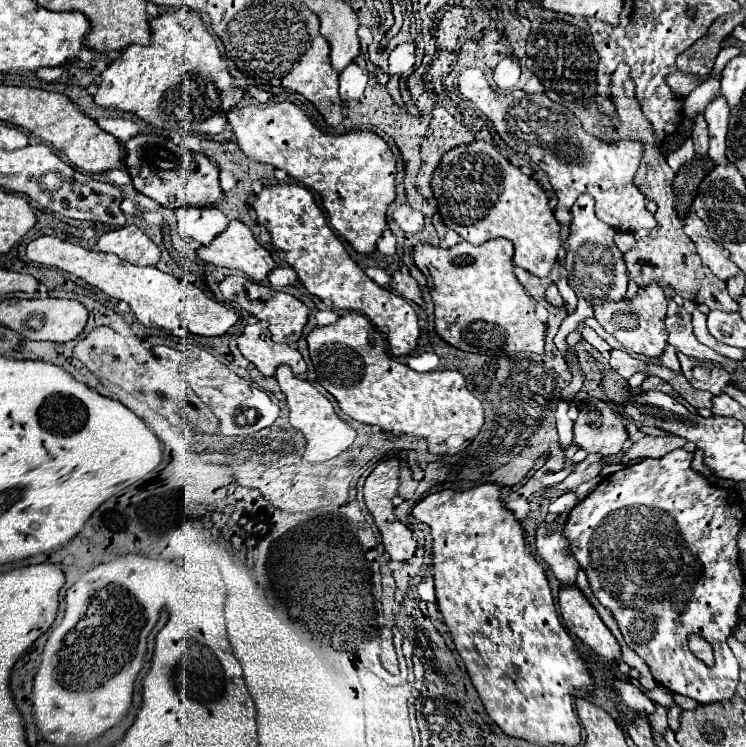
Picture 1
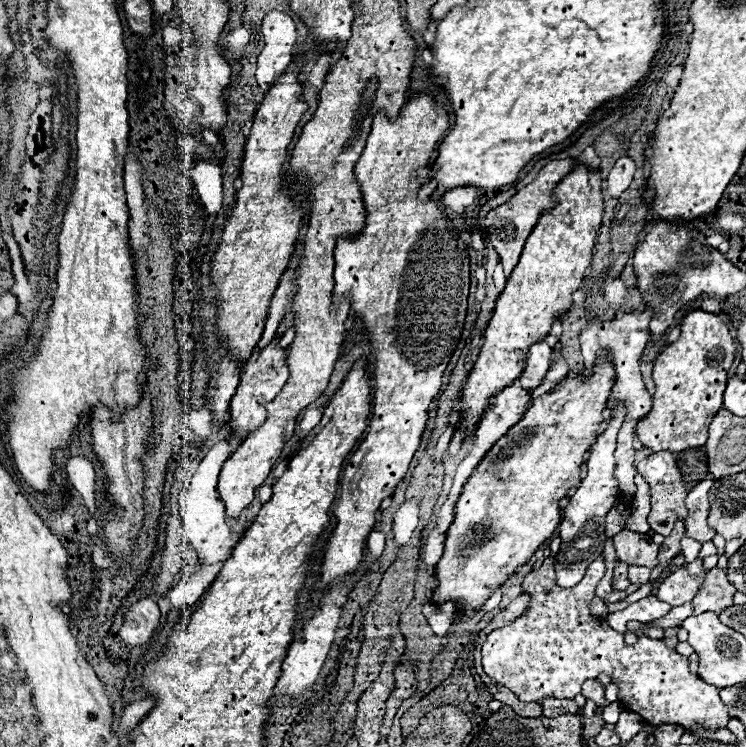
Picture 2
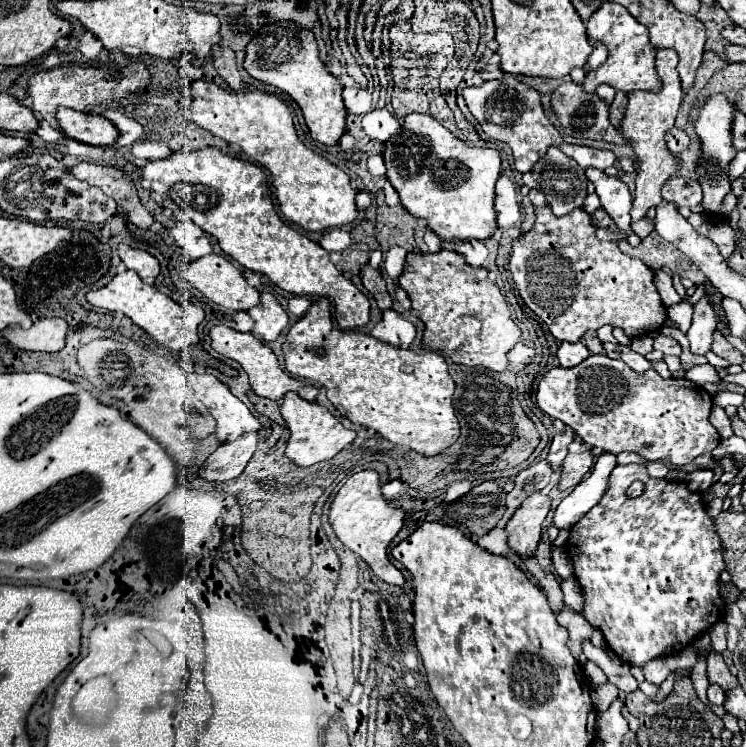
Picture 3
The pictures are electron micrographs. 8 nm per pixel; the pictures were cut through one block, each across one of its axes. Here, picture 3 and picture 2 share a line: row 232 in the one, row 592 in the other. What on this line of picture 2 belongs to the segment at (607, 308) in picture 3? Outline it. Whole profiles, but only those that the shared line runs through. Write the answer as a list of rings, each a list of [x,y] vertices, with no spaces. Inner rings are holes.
[[[600,554],[586,570],[582,582],[574,588],[560,588],[556,584],[556,572],[554,572],[554,556],[546,558],[544,564],[538,570],[532,570],[526,574],[522,582],[522,592],[530,594],[530,604],[526,612],[510,626],[494,630],[488,634],[486,642],[482,644],[482,666],[484,672],[498,684],[506,686],[510,692],[518,696],[522,702],[542,702],[544,696],[558,696],[558,698],[574,698],[580,694],[580,688],[586,680],[596,678],[600,672],[610,674],[614,682],[620,684],[620,704],[626,710],[632,710],[640,714],[648,724],[660,726],[660,724],[678,724],[684,728],[690,728],[694,724],[718,730],[726,728],[730,714],[726,704],[720,700],[720,688],[714,688],[706,682],[702,682],[700,676],[692,674],[688,670],[688,658],[678,654],[676,650],[668,648],[662,640],[654,640],[648,636],[638,636],[636,644],[626,646],[624,634],[616,632],[608,626],[604,618],[590,614],[590,602],[594,598],[596,584],[606,574],[604,556]]]

